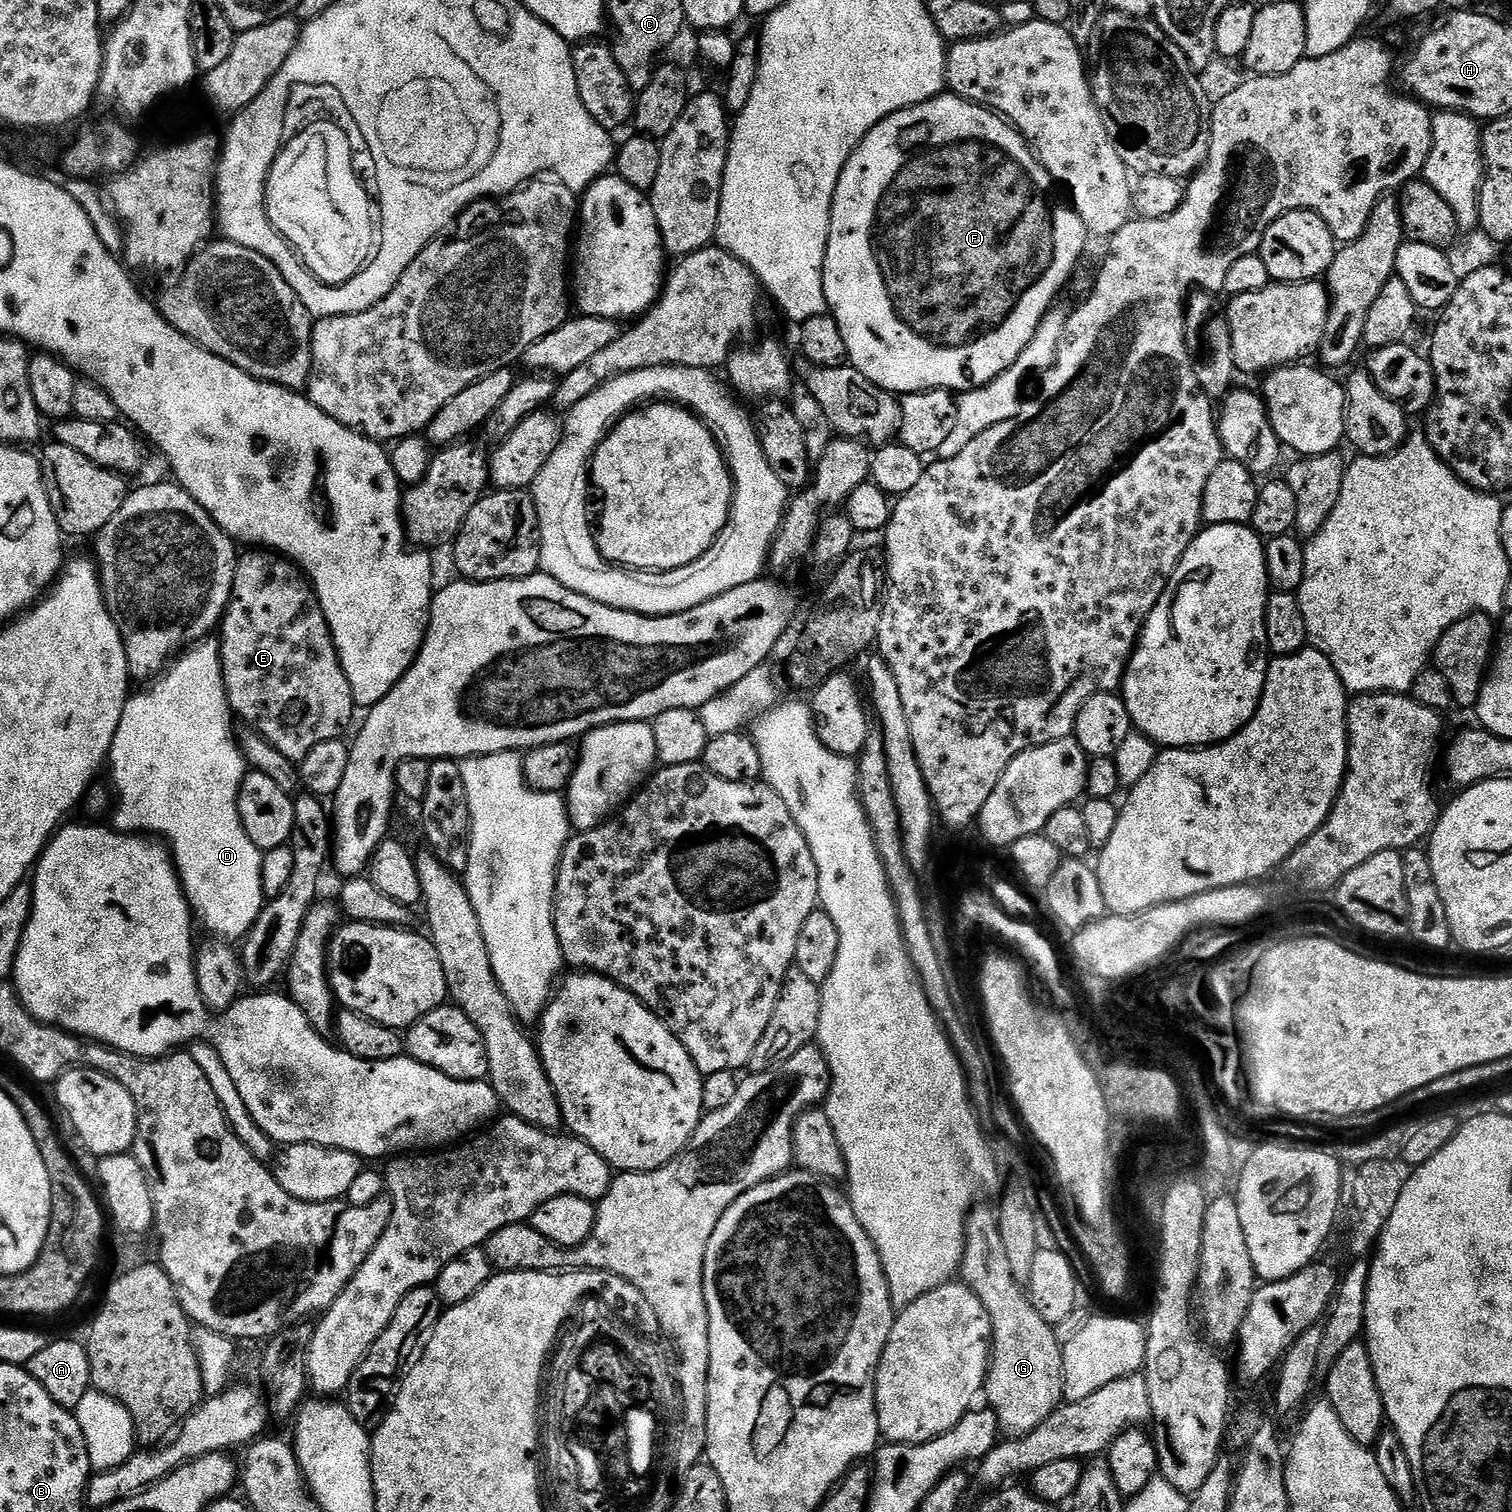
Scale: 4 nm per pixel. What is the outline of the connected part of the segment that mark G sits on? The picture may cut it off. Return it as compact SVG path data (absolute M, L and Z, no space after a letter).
M979 1204L964 1221L964 1252L958 1276L986 1306L986 1314L990 1314L992 1343L983 1399L988 1399L987 1407L998 1418L1001 1433L1007 1439L1017 1440L1042 1426L1064 1400L1064 1349L1061 1337L1056 1337L1057 1329L1034 1310L1025 1289L1010 1274L997 1209Z

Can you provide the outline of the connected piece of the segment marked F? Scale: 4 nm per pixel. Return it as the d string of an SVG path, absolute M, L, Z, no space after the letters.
M941 94L935 96L932 100L922 102L918 106L898 110L894 114L887 116L882 122L878 122L878 126L874 126L874 130L870 130L870 134L866 134L866 138L862 138L862 142L854 150L854 154L850 154L850 158L842 170L842 178L838 178L838 186L834 190L834 202L832 203L832 213L830 214L830 234L828 235L826 258L824 259L824 293L828 303L828 312L838 322L838 330L842 330L842 339L845 340L846 350L848 351L848 364L859 370L870 382L874 382L880 388L885 388L887 392L893 394L929 392L935 388L945 388L947 392L953 394L973 392L976 388L984 388L990 382L994 382L994 378L998 378L998 374L1002 374L1010 366L1014 366L1014 362L1018 362L1022 350L1026 350L1026 346L1030 346L1038 326L1044 320L1044 315L1057 301L1055 300L1056 291L1071 276L1076 262L1084 252L1084 243L1090 240L1088 227L1078 218L1078 214L1072 209L1071 203L1064 201L1063 204L1060 201L1060 196L1056 191L1058 191L1058 188L1052 176L1040 165L1040 161L1036 158L1036 153L1024 141L1022 133L1013 124L1009 124L1000 113L993 112L991 108L986 108L983 104L972 104L969 100L963 100L961 96Z

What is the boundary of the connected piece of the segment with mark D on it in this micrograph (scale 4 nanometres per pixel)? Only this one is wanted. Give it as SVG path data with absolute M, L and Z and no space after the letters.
M205 638L199 644L180 653L167 665L166 671L157 676L147 685L145 692L129 695L126 706L122 710L122 722L118 722L118 734L114 734L112 748L108 752L107 767L112 767L112 784L114 789L114 807L111 809L111 823L115 831L129 834L151 834L166 842L176 862L176 874L180 878L180 885L184 888L184 896L188 900L188 906L192 909L193 917L204 923L204 928L216 938L223 938L228 942L236 942L247 937L248 931L254 926L254 922L260 917L264 909L266 897L262 890L262 852L250 842L246 830L242 826L242 818L238 814L238 794L246 775L244 755L240 752L237 737L232 736L232 724L234 725L234 713L228 707L228 695L224 689L224 675L220 665L220 646L215 639Z

